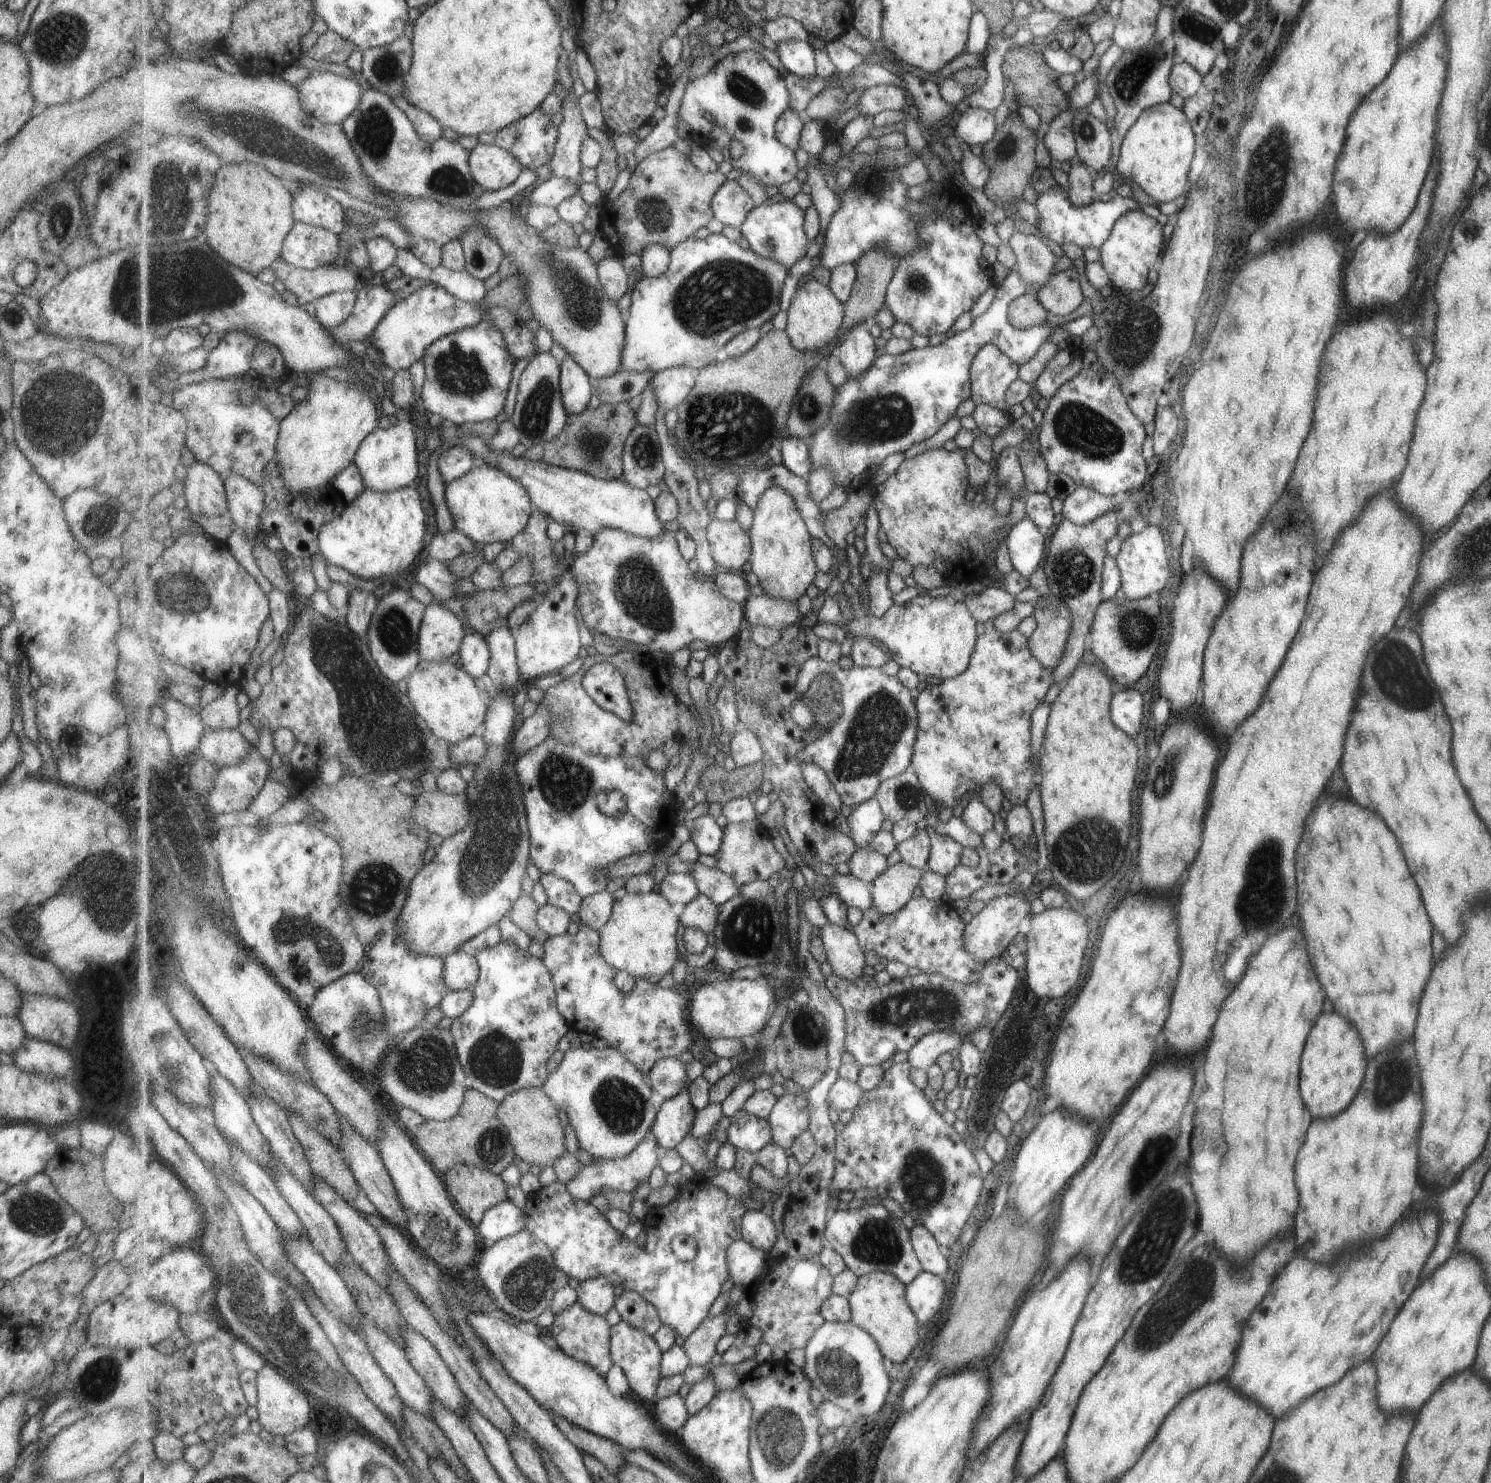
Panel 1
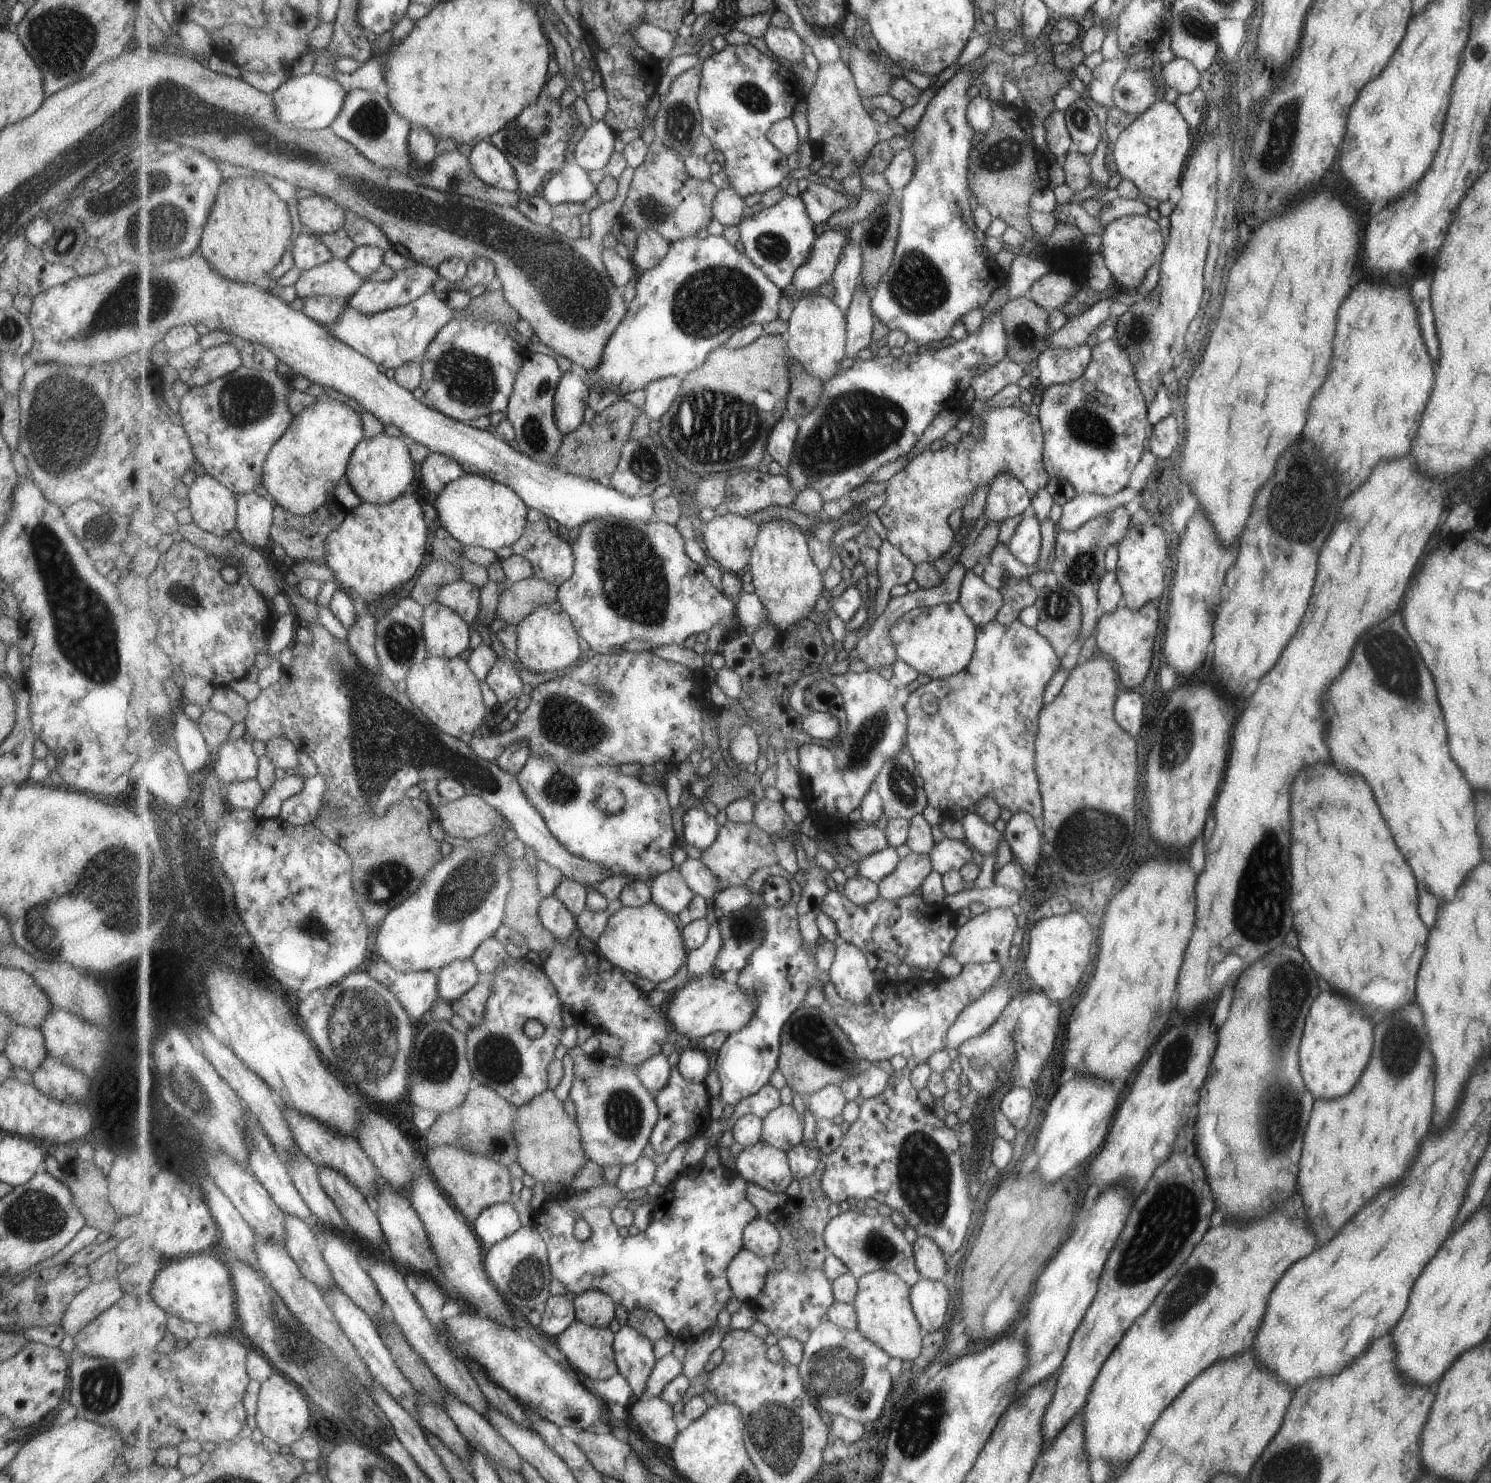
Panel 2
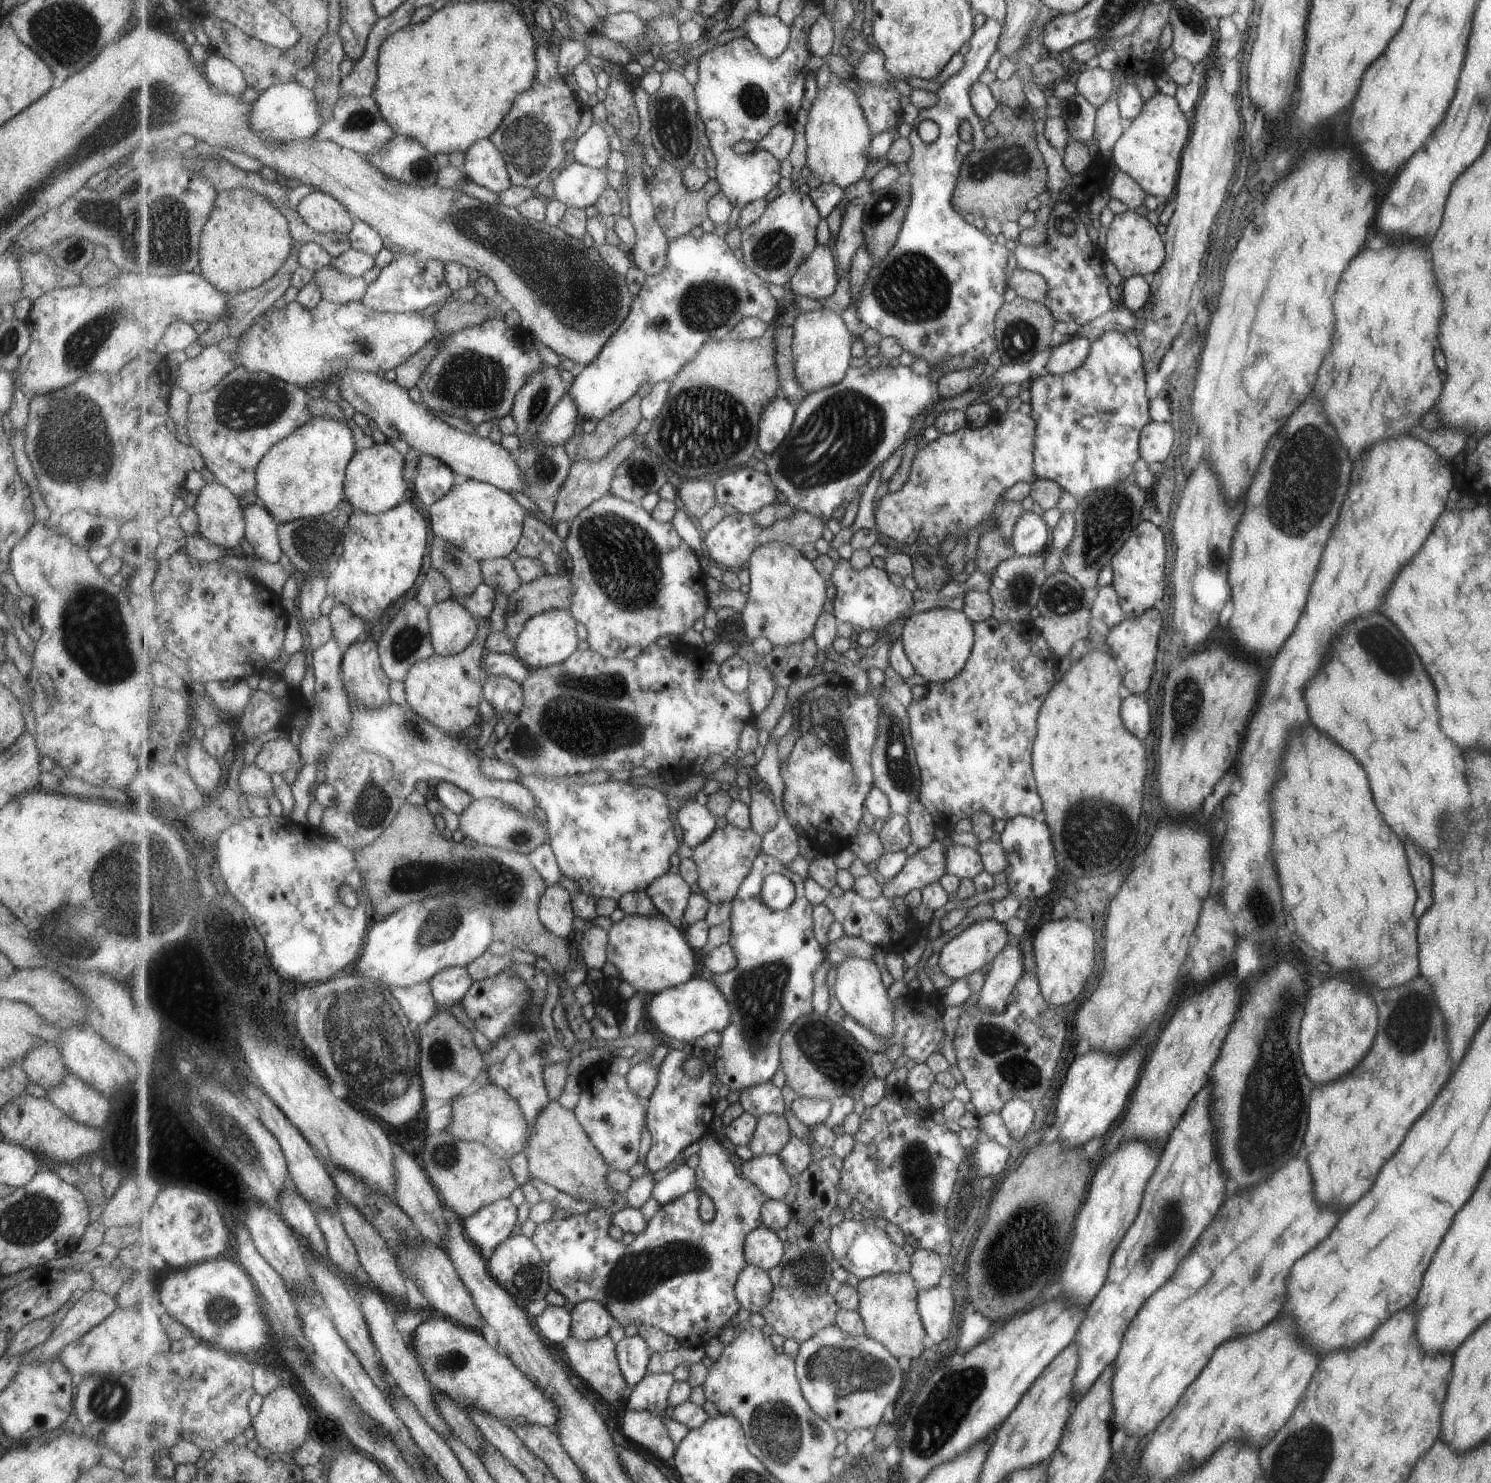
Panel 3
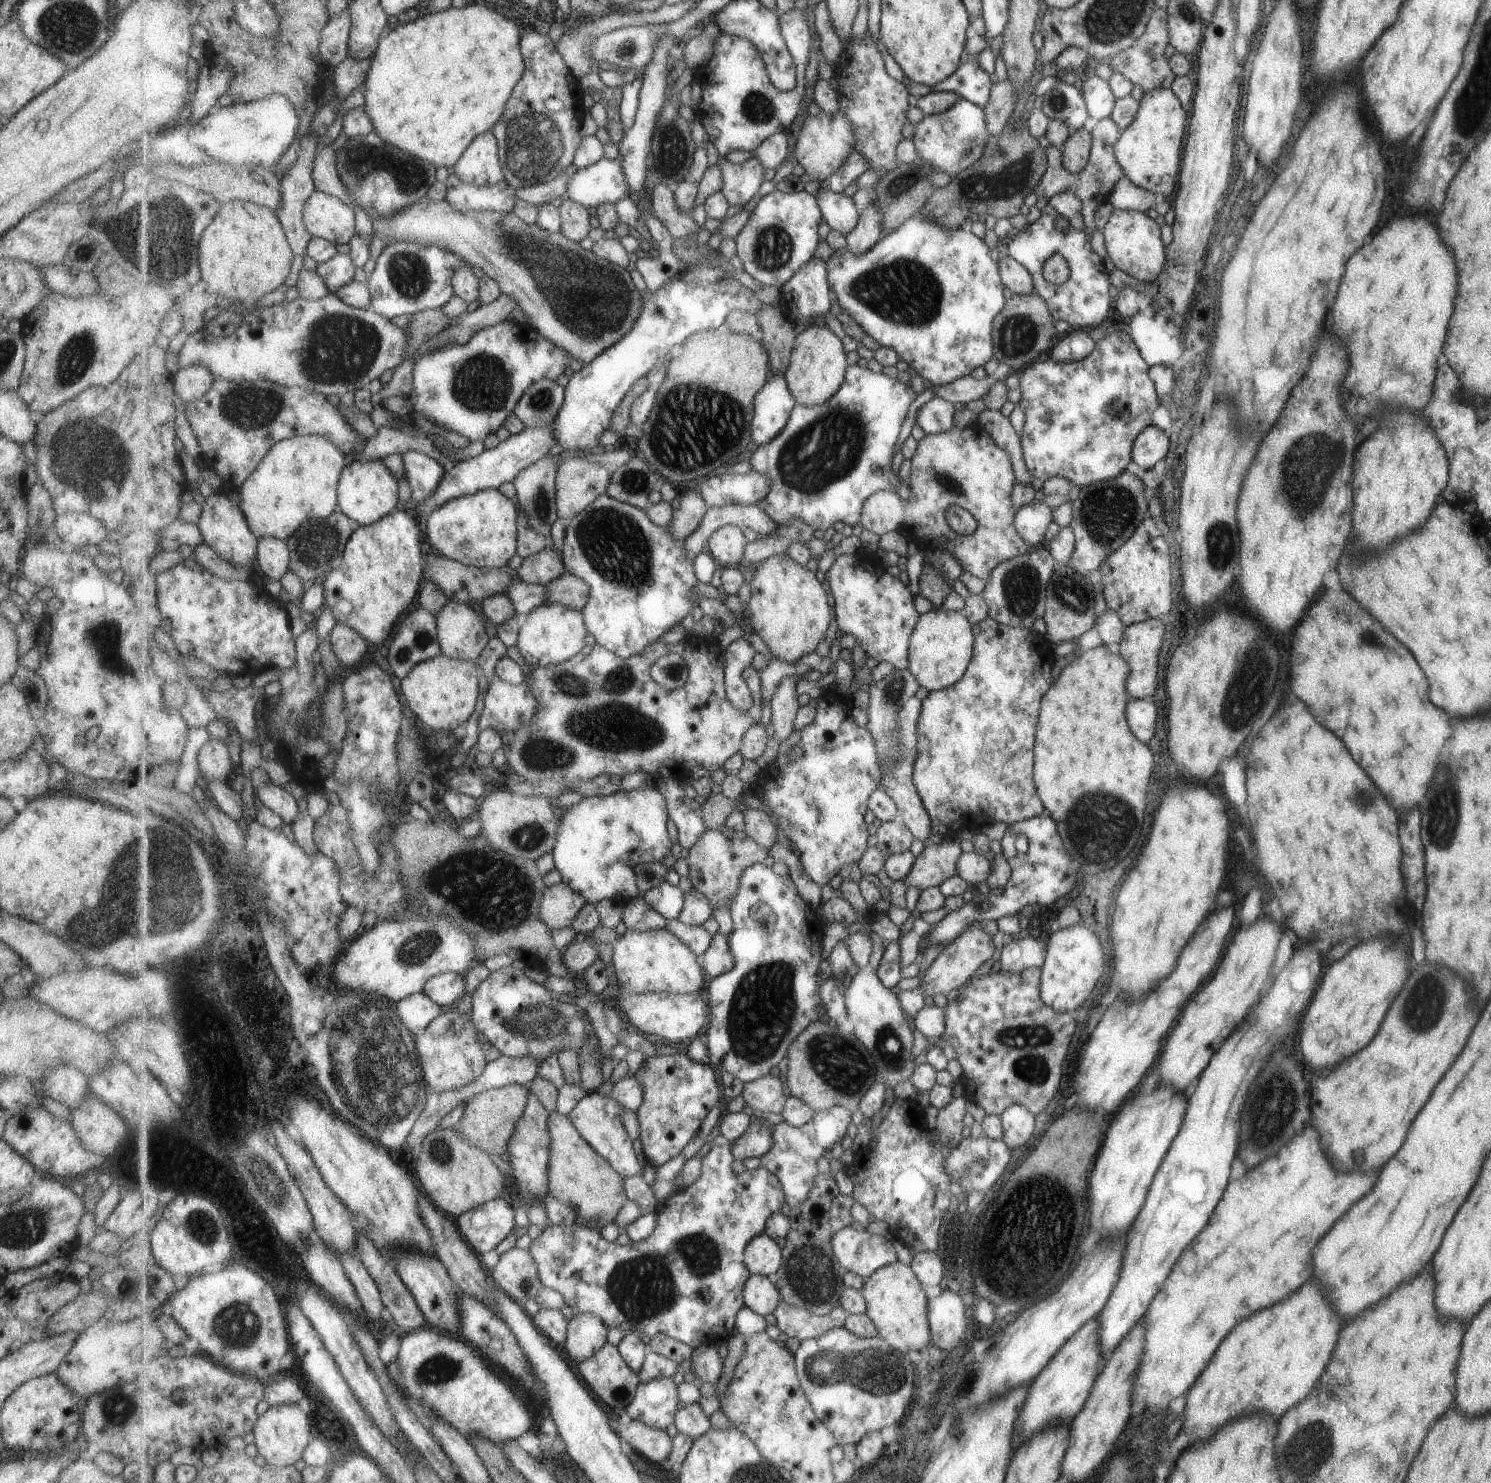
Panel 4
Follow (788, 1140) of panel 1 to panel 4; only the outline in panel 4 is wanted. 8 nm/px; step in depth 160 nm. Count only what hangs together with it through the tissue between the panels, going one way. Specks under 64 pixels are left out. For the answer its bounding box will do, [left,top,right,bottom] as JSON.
[732,1119,774,1161]

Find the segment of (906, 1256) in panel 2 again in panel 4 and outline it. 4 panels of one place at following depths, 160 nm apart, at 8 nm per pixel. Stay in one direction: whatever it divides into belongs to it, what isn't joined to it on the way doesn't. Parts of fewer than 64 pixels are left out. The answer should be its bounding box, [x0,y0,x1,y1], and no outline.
[832,1226,899,1279]

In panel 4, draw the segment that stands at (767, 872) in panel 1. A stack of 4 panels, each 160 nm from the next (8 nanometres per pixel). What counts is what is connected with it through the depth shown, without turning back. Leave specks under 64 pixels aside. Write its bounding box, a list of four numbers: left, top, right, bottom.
[688,828,770,908]

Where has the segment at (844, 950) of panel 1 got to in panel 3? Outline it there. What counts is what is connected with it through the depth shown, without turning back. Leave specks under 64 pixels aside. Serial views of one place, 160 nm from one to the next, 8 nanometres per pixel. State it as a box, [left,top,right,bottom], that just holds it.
[835,957,896,1039]

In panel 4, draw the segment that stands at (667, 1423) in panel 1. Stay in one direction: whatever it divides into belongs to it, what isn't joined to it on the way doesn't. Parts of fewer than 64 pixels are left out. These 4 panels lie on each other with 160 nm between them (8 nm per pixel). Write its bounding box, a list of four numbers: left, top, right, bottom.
[615,1420,673,1462]

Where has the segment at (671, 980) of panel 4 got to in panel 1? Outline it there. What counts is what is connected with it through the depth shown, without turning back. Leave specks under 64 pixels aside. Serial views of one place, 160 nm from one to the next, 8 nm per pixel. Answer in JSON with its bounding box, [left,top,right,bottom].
[600,889,681,978]

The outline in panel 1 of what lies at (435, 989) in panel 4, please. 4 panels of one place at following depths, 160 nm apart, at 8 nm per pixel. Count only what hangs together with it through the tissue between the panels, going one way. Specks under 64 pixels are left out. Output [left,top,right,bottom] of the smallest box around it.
[444,950,480,991]

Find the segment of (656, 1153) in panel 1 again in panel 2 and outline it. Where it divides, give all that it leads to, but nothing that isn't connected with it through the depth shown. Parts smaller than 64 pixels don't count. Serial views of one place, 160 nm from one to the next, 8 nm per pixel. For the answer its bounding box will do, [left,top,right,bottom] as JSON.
[615,1157,659,1193]

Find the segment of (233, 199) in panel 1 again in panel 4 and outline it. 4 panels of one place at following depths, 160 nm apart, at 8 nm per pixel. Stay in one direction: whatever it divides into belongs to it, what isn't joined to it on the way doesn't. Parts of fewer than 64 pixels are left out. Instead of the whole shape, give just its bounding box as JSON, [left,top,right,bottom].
[201,199,294,300]

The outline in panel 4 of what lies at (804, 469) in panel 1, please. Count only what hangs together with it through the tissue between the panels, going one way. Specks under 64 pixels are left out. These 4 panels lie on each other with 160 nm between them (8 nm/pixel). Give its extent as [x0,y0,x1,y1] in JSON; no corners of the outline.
[752,374,798,445]

